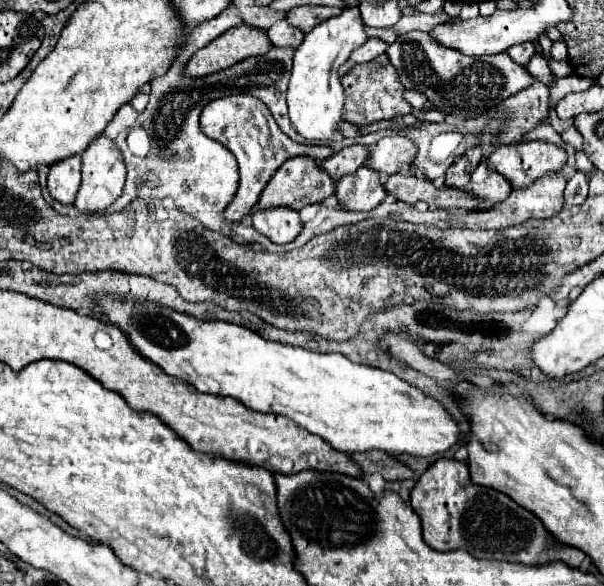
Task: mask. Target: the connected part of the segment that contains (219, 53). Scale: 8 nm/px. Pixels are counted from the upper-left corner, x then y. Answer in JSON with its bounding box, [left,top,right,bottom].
[187,24,271,76]

